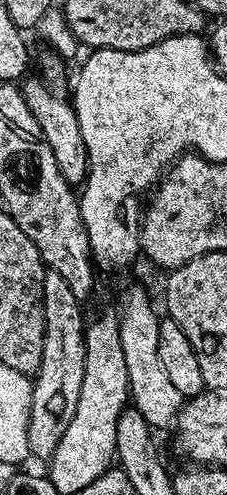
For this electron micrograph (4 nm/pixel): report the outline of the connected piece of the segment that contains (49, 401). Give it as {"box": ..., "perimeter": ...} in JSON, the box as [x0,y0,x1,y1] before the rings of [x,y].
{"box":[28,271,87,462],"perimeter":[[[47,271],[44,278],[44,354],[40,354],[40,366],[32,377],[32,406],[28,418],[28,446],[31,457],[39,456],[42,462],[60,446],[68,422],[76,414],[76,402],[80,402],[80,386],[84,386],[84,358],[86,357],[87,317],[82,317],[83,305],[72,294],[72,286],[60,278],[60,274]]]}

